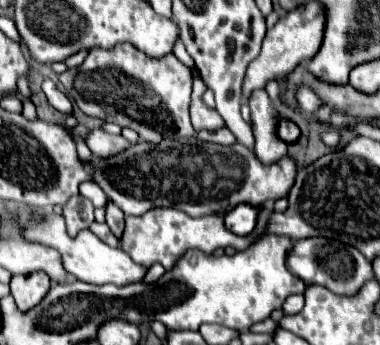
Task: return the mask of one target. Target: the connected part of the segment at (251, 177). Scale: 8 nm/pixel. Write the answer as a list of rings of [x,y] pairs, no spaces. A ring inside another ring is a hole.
[[[176,138],[160,144],[138,142],[110,158],[92,156],[90,174],[108,200],[126,216],[140,216],[158,206],[176,208],[188,216],[206,216],[226,214],[242,202],[262,206],[268,200],[284,198],[296,178],[296,160],[286,154],[282,160],[266,166],[240,142],[218,146],[198,138],[182,138],[182,142]]]

